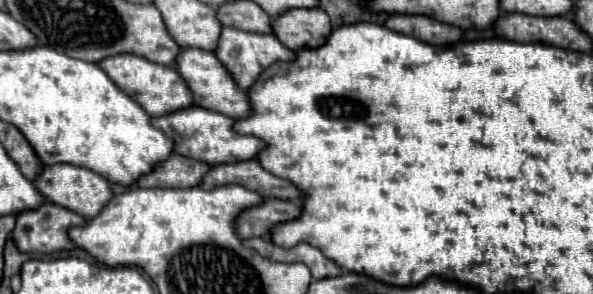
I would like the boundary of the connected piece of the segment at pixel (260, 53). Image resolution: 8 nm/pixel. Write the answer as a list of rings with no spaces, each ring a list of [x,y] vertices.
[[[233,27],[223,29],[215,55],[223,59],[223,65],[231,71],[231,75],[235,75],[235,81],[243,87],[243,91],[247,91],[269,65],[277,61],[295,61],[295,51],[287,49],[275,35],[251,35],[247,31],[235,31]]]

